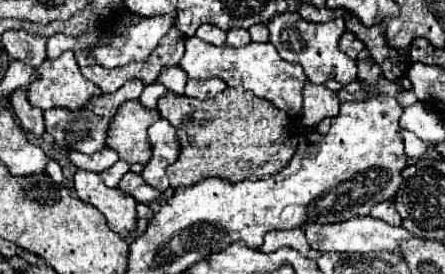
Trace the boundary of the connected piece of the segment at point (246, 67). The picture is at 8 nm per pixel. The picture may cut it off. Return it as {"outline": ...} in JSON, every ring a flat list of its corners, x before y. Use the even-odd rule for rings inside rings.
{"outline":[[198,36,186,38,186,52,180,60,180,68,188,74,188,78,222,78,228,86,242,86,244,90,254,92,260,98,266,98,276,108,284,110,290,118,296,118,302,110,302,86,304,86,304,70,298,64,290,64,280,58,274,44,248,44,242,48,230,46,214,46,206,44]]}

